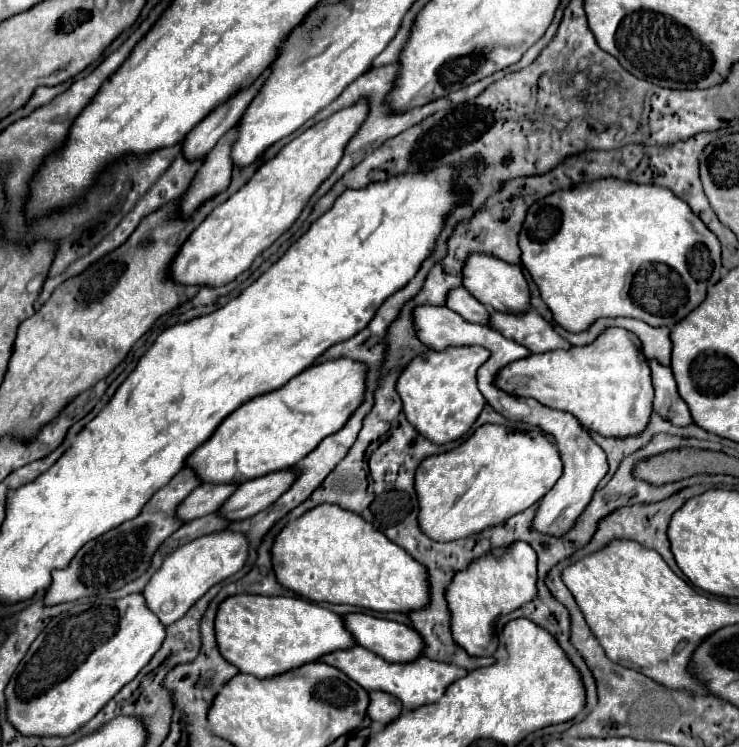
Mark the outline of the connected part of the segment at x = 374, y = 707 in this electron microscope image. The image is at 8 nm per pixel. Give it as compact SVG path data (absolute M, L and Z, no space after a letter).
M369 692L369 700L371 702L369 702L369 708L367 708L367 714L375 722L389 724L393 718L397 718L401 714L401 702L391 694Z

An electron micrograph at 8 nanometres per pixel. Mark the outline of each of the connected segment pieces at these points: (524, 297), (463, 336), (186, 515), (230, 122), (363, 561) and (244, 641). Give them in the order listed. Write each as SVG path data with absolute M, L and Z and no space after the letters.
M469 254L463 264L463 286L485 306L491 306L501 312L525 312L529 308L529 286L523 278L521 266L507 264L491 254Z
M417 306L413 310L413 326L415 326L415 336L429 348L433 350L443 350L447 346L483 346L491 352L491 358L477 370L477 378L479 378L479 390L485 394L485 400L489 404L493 404L493 392L499 392L491 382L497 374L497 370L501 366L507 366L509 362L515 362L519 358L529 356L531 352L525 350L523 346L519 346L517 342L507 340L503 334L499 334L497 330L491 330L489 326L483 324L473 324L463 320L459 314L455 314L453 310L449 310L447 306Z
M201 484L179 504L179 510L175 510L175 518L181 518L181 522L191 522L193 518L213 514L235 488L237 488L235 484L229 486Z
M261 78L255 80L247 90L235 94L231 102L227 100L225 104L215 108L195 130L187 134L181 146L181 154L189 158L189 162L203 158L217 144L217 140L239 122L239 116L243 116L245 108L249 106L251 98L257 94L259 86L261 86Z
M319 504L285 524L271 546L279 584L313 602L351 604L375 612L411 612L429 600L427 570L355 512Z
M237 594L219 604L215 616L215 642L219 654L223 654L227 662L239 672L257 678L283 674L291 668L315 662L323 654L355 644L339 614L301 598L261 594Z

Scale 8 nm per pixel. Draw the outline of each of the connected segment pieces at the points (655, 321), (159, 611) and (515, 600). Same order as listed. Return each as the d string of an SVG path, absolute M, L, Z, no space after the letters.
M603 178L603 180L591 180L583 182L573 188L557 190L543 200L529 206L525 222L519 230L519 248L521 248L521 264L529 270L533 282L539 286L539 294L543 302L553 312L553 320L565 328L567 332L583 332L589 328L591 322L595 322L601 316L629 316L643 320L651 326L675 326L675 322L683 320L693 308L697 308L707 294L707 286L719 282L721 278L721 246L717 236L701 222L701 218L689 208L685 200L675 196L671 190L665 190L663 186L639 186L635 182L619 182L619 178Z
M231 530L215 532L177 548L163 560L161 568L151 576L147 586L141 590L147 608L159 618L159 622L163 622L163 626L177 622L195 604L195 600L199 600L213 584L233 576L245 566L247 548L247 538Z
M515 542L511 548L487 552L467 566L467 570L455 574L451 586L447 586L447 608L451 610L451 632L455 642L473 656L491 656L499 640L493 636L493 622L499 614L509 614L515 608L535 598L537 582L537 554L525 542Z

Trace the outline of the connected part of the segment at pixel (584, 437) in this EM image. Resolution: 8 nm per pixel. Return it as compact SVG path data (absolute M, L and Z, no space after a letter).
M529 400L529 402L531 404L527 406L531 408L531 414L527 416L527 422L539 426L541 430L545 430L547 434L555 438L561 460L563 460L563 476L543 496L539 512L535 516L535 528L551 536L563 536L575 524L575 520L585 510L585 506L591 502L591 496L599 480L607 474L607 458L601 446L595 444L595 440L589 436L589 432L579 424L579 420L573 414L567 414L563 410L551 410L535 400Z

